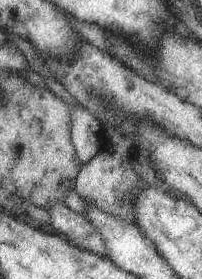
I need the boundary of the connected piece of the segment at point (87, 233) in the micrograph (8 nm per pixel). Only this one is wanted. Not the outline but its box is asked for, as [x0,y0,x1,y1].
[46,202,108,258]

